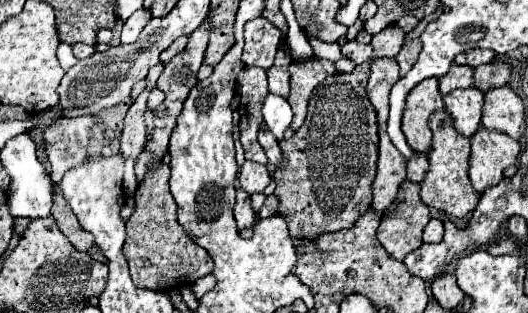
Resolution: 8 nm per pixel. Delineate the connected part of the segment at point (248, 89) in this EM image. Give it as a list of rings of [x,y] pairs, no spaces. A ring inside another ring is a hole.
[[[245,66],[237,76],[237,92],[241,96],[241,104],[237,110],[239,110],[239,130],[241,130],[245,160],[267,164],[269,160],[261,144],[257,142],[257,132],[263,126],[261,102],[269,94],[265,70],[255,66]]]

